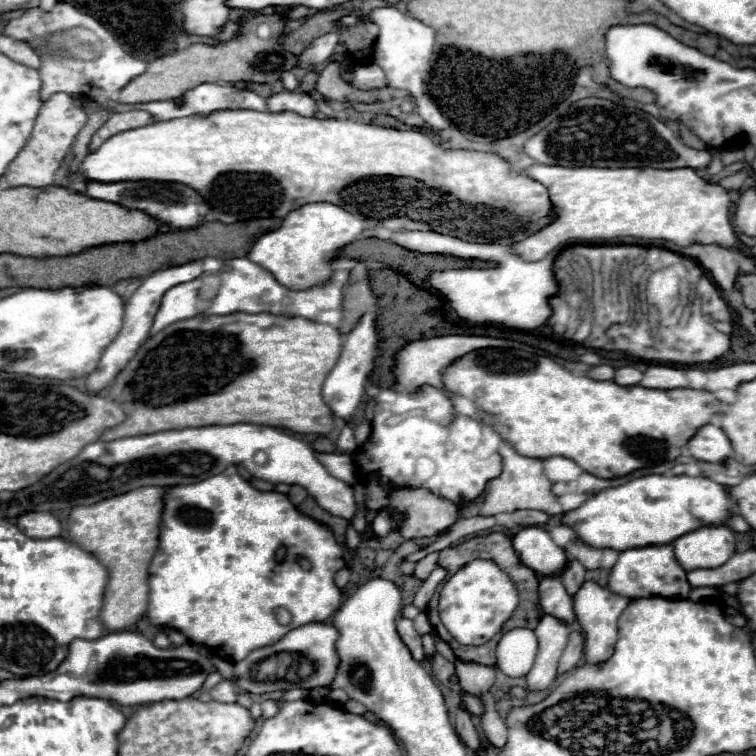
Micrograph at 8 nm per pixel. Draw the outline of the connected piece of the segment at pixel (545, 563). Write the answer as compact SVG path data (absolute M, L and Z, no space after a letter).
M525 526L517 530L513 534L513 548L519 560L541 576L557 574L567 562L565 550L559 548L541 526Z

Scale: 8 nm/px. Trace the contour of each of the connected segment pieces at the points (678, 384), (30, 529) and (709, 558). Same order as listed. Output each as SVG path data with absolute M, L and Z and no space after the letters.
M651 364L643 380L639 382L645 388L661 388L661 390L673 390L673 388L685 388L683 386L683 370L667 364Z
M29 512L17 520L17 526L29 538L57 538L61 524L51 512Z
M703 526L673 542L683 568L719 568L737 550L735 532L729 526Z

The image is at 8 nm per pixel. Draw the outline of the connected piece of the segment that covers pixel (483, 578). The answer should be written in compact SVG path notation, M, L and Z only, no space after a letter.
M473 560L467 568L459 568L439 594L439 616L445 628L459 644L481 646L493 638L519 606L519 592L513 580L491 560Z

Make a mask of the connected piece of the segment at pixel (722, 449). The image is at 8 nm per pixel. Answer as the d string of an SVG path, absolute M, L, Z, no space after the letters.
M705 424L689 442L685 452L699 462L723 462L731 452L731 442L723 436L723 430L715 424Z

